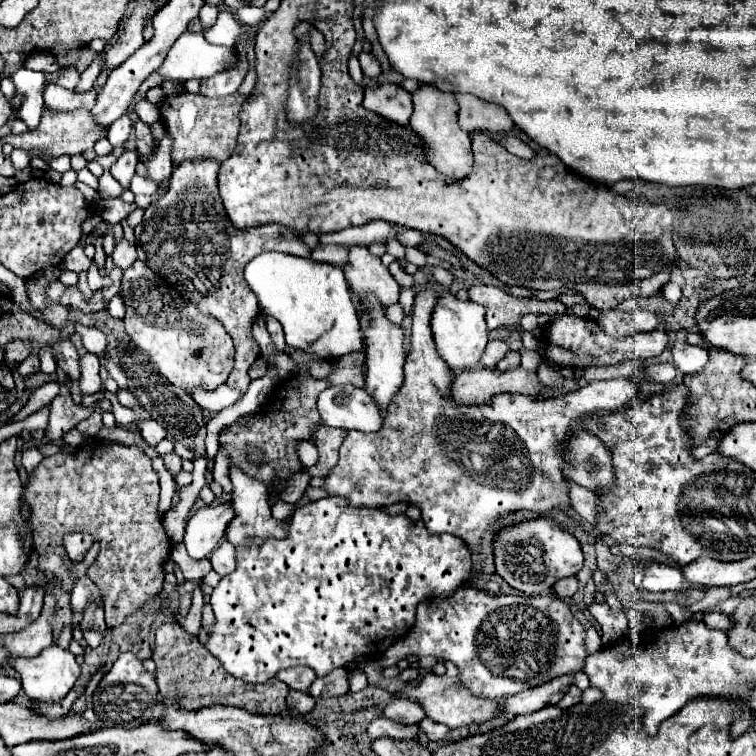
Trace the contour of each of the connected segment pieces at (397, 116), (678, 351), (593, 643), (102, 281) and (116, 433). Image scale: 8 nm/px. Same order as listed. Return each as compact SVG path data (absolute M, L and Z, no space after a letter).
M386 81L376 89L366 87L364 107L390 121L396 121L398 125L408 125L412 115L412 95L404 87Z
M674 341L672 345L672 357L674 365L680 373L696 373L702 371L704 365L708 363L708 351L698 345L690 345L686 341Z
M590 627L590 629L586 631L586 651L592 653L592 651L598 651L600 647L602 647L602 639L600 639L600 635L596 633L594 627Z
M92 261L92 265L90 265L90 269L88 269L88 287L92 289L92 291L96 291L96 289L100 289L100 287L108 287L110 285L110 279L108 277L102 277L100 275L100 271L98 271L98 265Z
M100 429L100 433L96 435L100 439L106 439L106 441L112 441L112 443L122 443L122 445L136 445L140 447L150 459L154 459L158 453L154 447L148 447L146 441L142 439L140 431L138 433L132 433L132 431L126 431L126 429Z

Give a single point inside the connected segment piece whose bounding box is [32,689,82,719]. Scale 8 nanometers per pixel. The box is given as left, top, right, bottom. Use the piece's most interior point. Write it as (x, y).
(52, 710)

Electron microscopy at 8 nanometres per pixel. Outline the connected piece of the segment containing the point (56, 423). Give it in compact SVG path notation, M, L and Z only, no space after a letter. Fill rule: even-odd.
M66 383L60 385L60 393L50 403L50 423L46 429L46 437L50 437L52 441L62 439L64 433L68 433L72 427L76 427L80 421L86 419L84 417L88 413L86 409L90 409L90 407L74 405L74 401L70 399L70 389Z

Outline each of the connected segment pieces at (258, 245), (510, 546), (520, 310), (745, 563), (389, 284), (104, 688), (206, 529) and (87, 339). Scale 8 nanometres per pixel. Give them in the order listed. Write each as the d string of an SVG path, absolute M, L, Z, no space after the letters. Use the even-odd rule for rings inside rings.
M192 159L176 165L168 193L146 209L142 223L134 233L138 259L170 283L186 301L196 301L202 311L208 311L228 329L236 347L236 363L228 377L228 385L244 393L250 385L248 367L260 355L260 347L252 337L254 315L260 315L260 307L256 293L244 283L244 267L252 257L264 251L310 257L310 247L302 241L302 235L280 225L244 231L232 227L232 221L220 203L220 193L216 191L218 169L220 161L212 159Z
M536 517L518 525L504 527L496 533L492 543L496 573L514 589L526 595L540 595L548 591L558 579L576 575L584 565L584 555L578 539L562 529L552 517Z
M482 285L470 287L470 299L486 307L486 323L490 329L520 325L520 319L528 313L534 315L564 315L566 307L560 301L540 301L540 299L516 299L502 291L500 287Z
M754 555L734 563L722 563L710 557L696 559L696 563L688 563L680 567L682 575L694 585L742 585L754 579Z
M350 245L348 247L348 263L342 267L350 289L364 297L366 293L374 293L384 307L398 301L400 287L388 269L382 265L380 257L370 255L368 247Z
M122 653L112 669L104 675L94 691L94 713L106 727L140 727L152 721L154 705L158 703L158 685L134 653Z
M232 503L200 507L186 523L184 545L188 555L194 559L208 557L218 547L228 523L234 517L236 517L236 511Z
M75 323L75 331L81 335L82 344L88 352L98 355L100 359L100 377L104 381L109 377L108 371L105 368L105 359L103 357L103 352L106 348L106 336L102 331L98 331L92 328L92 336L89 335L89 329L79 324Z

